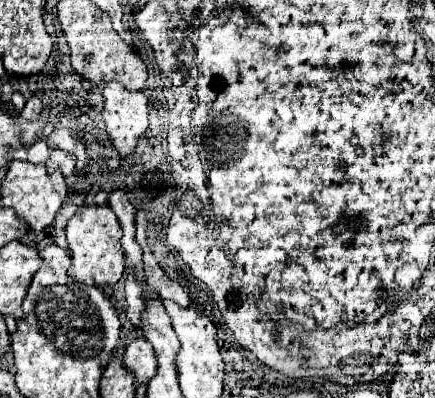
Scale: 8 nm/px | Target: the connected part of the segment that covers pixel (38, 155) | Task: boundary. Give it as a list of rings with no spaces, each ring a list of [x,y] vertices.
[[[38,140],[28,148],[28,160],[30,162],[46,162],[50,158],[50,148],[46,146],[46,140]]]

